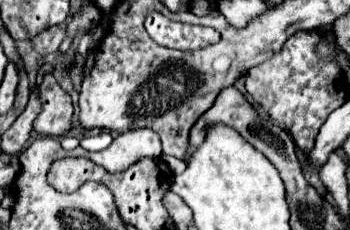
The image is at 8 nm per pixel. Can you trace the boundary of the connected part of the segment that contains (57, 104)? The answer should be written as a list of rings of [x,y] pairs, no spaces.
[[[46,73],[42,83],[38,85],[38,99],[42,111],[34,119],[32,127],[40,135],[64,135],[72,127],[72,113],[74,105],[70,95],[56,83],[52,73]]]

